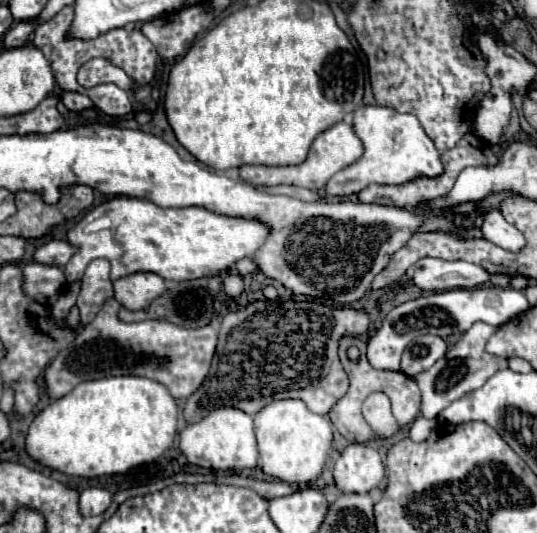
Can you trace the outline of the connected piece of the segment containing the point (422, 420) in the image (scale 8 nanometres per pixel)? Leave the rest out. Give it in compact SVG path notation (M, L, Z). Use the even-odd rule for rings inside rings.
M420 415L420 417L412 423L412 427L410 427L410 431L408 431L408 437L414 439L414 441L426 441L436 427L438 427L438 419L426 419L426 417Z

